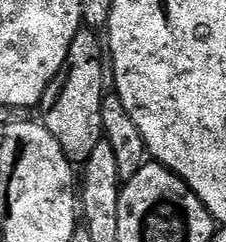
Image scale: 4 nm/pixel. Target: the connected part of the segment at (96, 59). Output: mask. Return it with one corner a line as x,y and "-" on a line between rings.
82,29
71,41
69,56
43,93
39,104
40,122
59,141
63,153
74,165
84,165
95,153
95,145
103,141
101,130
101,103
105,100
107,88
107,67
101,64
103,59
103,39
96,30

